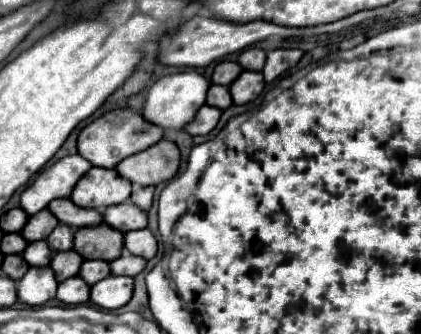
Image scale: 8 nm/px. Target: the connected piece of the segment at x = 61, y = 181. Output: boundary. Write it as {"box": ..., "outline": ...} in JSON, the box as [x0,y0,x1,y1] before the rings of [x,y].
{"box":[21,153,91,215],"outline":[[[79,153],[67,155],[47,169],[43,169],[35,181],[21,193],[21,207],[27,215],[35,215],[45,209],[53,199],[69,197],[75,183],[89,171],[91,163]]]}

